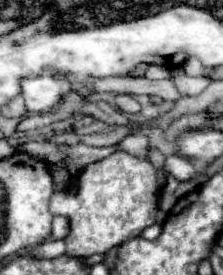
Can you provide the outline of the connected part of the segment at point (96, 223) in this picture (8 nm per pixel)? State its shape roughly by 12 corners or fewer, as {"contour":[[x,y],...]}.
{"contour":[[114,152],[56,192],[66,254],[108,252],[156,222],[148,160]]}

